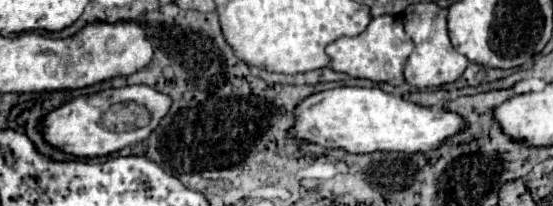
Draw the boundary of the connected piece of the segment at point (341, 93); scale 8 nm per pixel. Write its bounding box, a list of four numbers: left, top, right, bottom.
[292,86,468,154]

